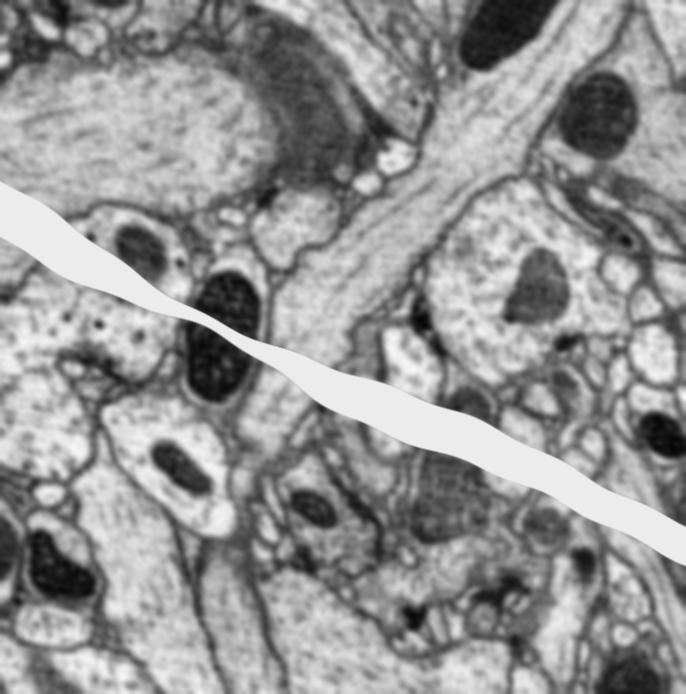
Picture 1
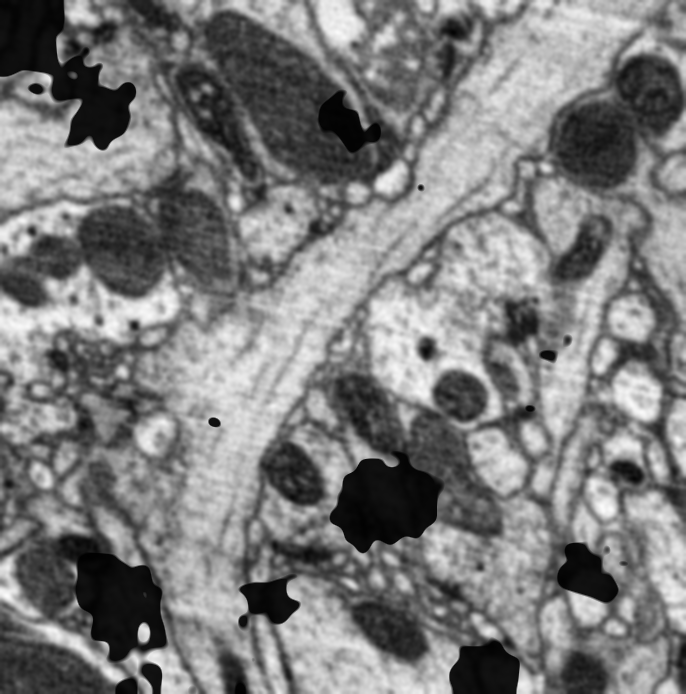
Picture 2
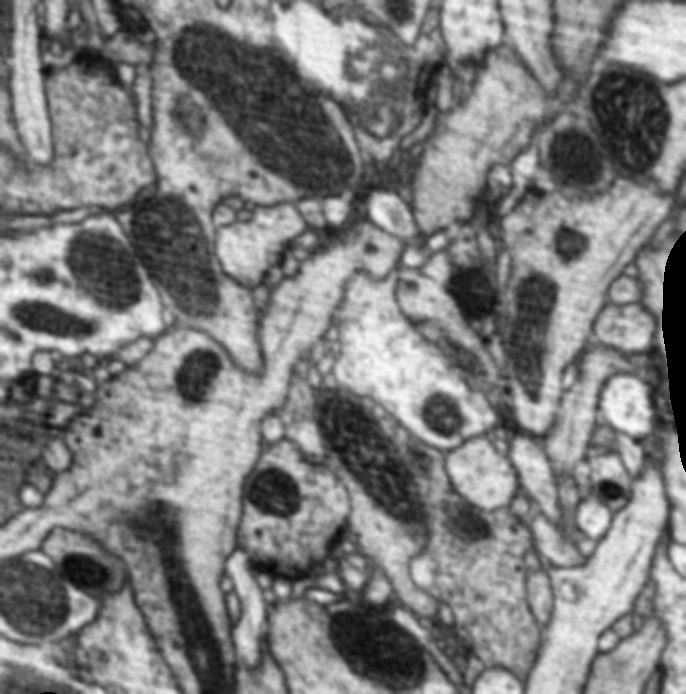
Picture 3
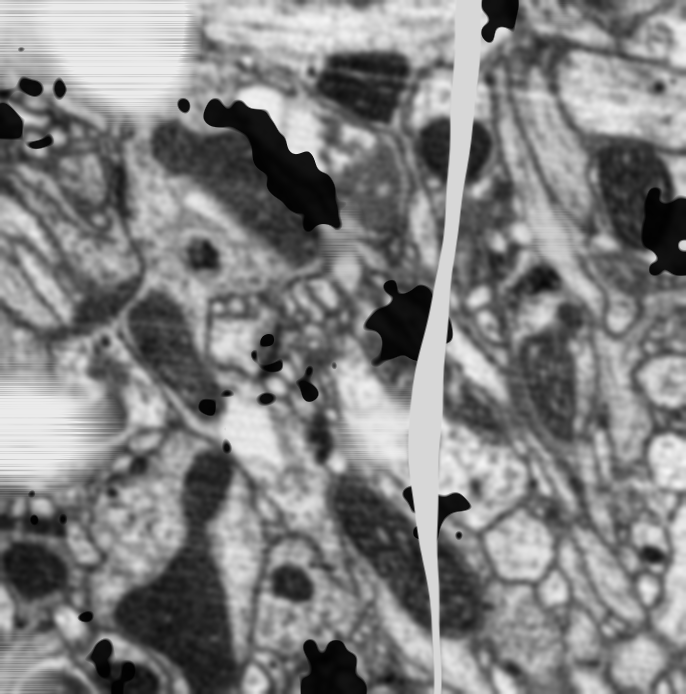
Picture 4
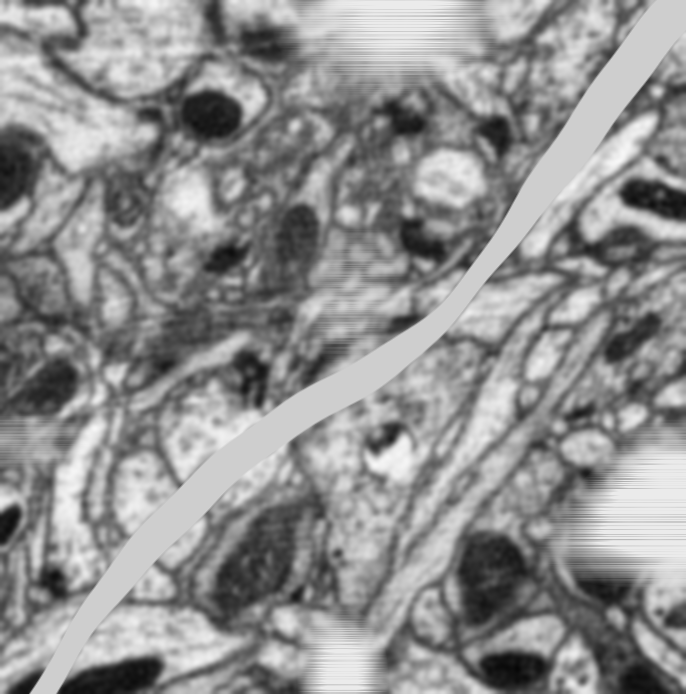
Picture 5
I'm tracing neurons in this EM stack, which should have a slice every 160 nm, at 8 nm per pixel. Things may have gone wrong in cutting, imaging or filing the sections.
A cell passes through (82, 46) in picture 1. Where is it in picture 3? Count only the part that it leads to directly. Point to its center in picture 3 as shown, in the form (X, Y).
(57, 11)

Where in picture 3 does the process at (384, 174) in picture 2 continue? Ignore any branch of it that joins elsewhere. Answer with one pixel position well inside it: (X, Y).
(385, 209)

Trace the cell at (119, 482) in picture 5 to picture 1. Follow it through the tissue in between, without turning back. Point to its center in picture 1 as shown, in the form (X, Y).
(522, 436)

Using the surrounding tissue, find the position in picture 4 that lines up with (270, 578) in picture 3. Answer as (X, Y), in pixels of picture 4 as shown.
(302, 668)

